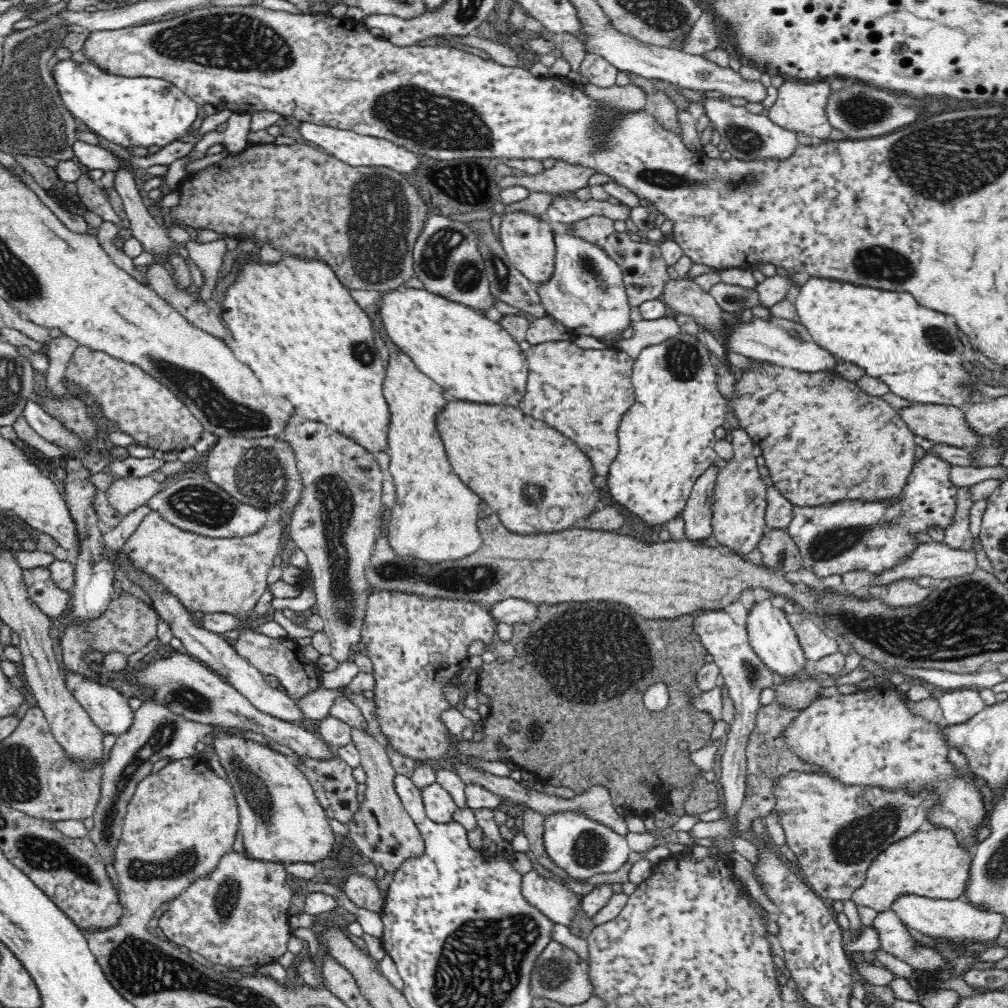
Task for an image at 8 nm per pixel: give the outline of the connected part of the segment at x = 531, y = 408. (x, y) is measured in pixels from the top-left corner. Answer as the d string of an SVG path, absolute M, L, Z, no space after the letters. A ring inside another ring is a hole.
M546 340L532 344L524 351L529 368L527 391L518 408L523 413L543 420L572 440L594 465L598 476L606 476L612 462L619 454L618 428L625 412L635 403L635 390L631 384L632 358L616 347L582 349L570 340Z

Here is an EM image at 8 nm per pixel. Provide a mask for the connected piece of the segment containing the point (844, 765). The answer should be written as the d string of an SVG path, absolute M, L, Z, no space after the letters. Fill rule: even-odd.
M882 685L870 686L870 688L859 689L858 691L851 694L840 694L836 693L830 697L819 696L810 706L798 711L796 718L792 718L792 722L786 726L786 730L782 732L784 737L784 743L790 747L790 751L794 752L796 756L800 757L804 763L810 763L810 765L818 766L818 773L826 775L832 779L836 779L838 783L846 786L872 786L880 789L886 789L888 791L906 791L908 795L921 795L922 793L928 793L928 795L934 795L936 802L934 806L926 812L926 820L938 826L940 828L950 829L958 841L958 845L962 845L966 850L973 850L974 846L980 842L979 830L983 828L982 822L986 818L986 810L984 809L984 801L982 800L982 793L980 789L976 787L975 774L968 772L968 774L961 774L961 770L952 764L948 760L948 753L950 750L950 744L947 742L945 737L946 725L941 723L934 723L928 721L925 717L920 714L913 713L909 706L907 706L906 700L908 696L900 692L897 687L890 686L889 688L883 688Z

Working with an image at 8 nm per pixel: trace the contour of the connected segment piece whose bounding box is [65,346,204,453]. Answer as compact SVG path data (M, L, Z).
M79 346L68 363L65 379L84 390L94 402L100 404L100 412L120 425L120 430L132 437L136 444L152 451L181 451L192 447L202 433L200 421L174 393L134 364L125 363L104 352Z

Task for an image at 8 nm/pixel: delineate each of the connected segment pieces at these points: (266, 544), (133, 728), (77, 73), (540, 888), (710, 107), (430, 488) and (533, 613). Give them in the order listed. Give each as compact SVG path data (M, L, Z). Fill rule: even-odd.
M154 510L144 517L132 536L126 540L122 549L136 569L155 577L155 580L167 592L177 596L182 604L192 612L227 612L228 614L236 614L238 618L243 620L242 623L246 624L248 620L250 621L250 617L246 616L252 612L258 599L267 591L269 584L266 578L273 568L274 559L280 556L278 553L281 550L282 530L282 517L274 513L268 524L254 534L233 539L216 539L189 530L182 530L179 526L168 522L157 510Z
M144 696L142 701L142 705L132 716L130 728L117 736L108 761L103 764L100 800L92 816L94 827L88 834L98 849L99 855L108 864L112 864L114 848L122 836L121 830L128 800L132 798L138 780L150 774L152 764L161 758L168 756L171 760L198 758L199 752L194 747L196 742L215 730L215 727L210 727L209 724L194 722L170 711L166 706L156 703L153 696L151 698Z
M71 59L53 62L51 74L58 84L58 91L65 107L71 112L78 122L83 122L96 135L103 136L106 140L119 144L126 149L150 148L150 146L166 146L178 141L188 132L198 115L202 114L201 106L194 102L174 84L157 77L111 75L98 69L92 61L76 64Z
M529 871L520 880L524 899L546 916L553 924L568 927L576 908L581 904L582 895L570 891L566 885Z
M723 97L706 100L704 106L705 113L719 131L721 142L734 159L780 162L790 158L799 145L796 133L774 124L767 115L750 113L746 107L736 107L730 101L724 101Z
M398 350L390 352L387 366L385 367L383 395L387 400L391 414L390 432L388 434L388 445L390 445L390 448L388 454L392 457L392 460L390 460L388 475L389 479L396 485L396 503L394 505L394 511L391 513L392 520L390 520L390 523L387 525L387 534L389 534L387 540L390 541L390 546L400 556L420 559L420 561L426 561L426 563L444 563L445 561L464 559L470 554L474 554L474 552L480 548L481 542L477 527L478 507L481 503L480 496L466 486L466 484L462 482L462 479L458 478L458 475L454 473L452 464L448 461L448 456L446 455L444 441L442 441L442 437L440 437L440 433L438 433L437 414L443 411L447 403L446 399L442 396L443 391L443 388L439 387L429 376L426 376L418 370L414 361L405 352L398 352Z
M506 598L490 606L491 615L510 626L531 623L538 616L539 603L523 598Z

